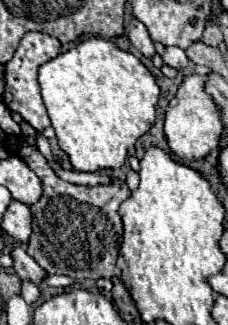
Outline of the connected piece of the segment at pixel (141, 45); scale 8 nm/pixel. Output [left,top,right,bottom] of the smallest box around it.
[127,18,155,58]

